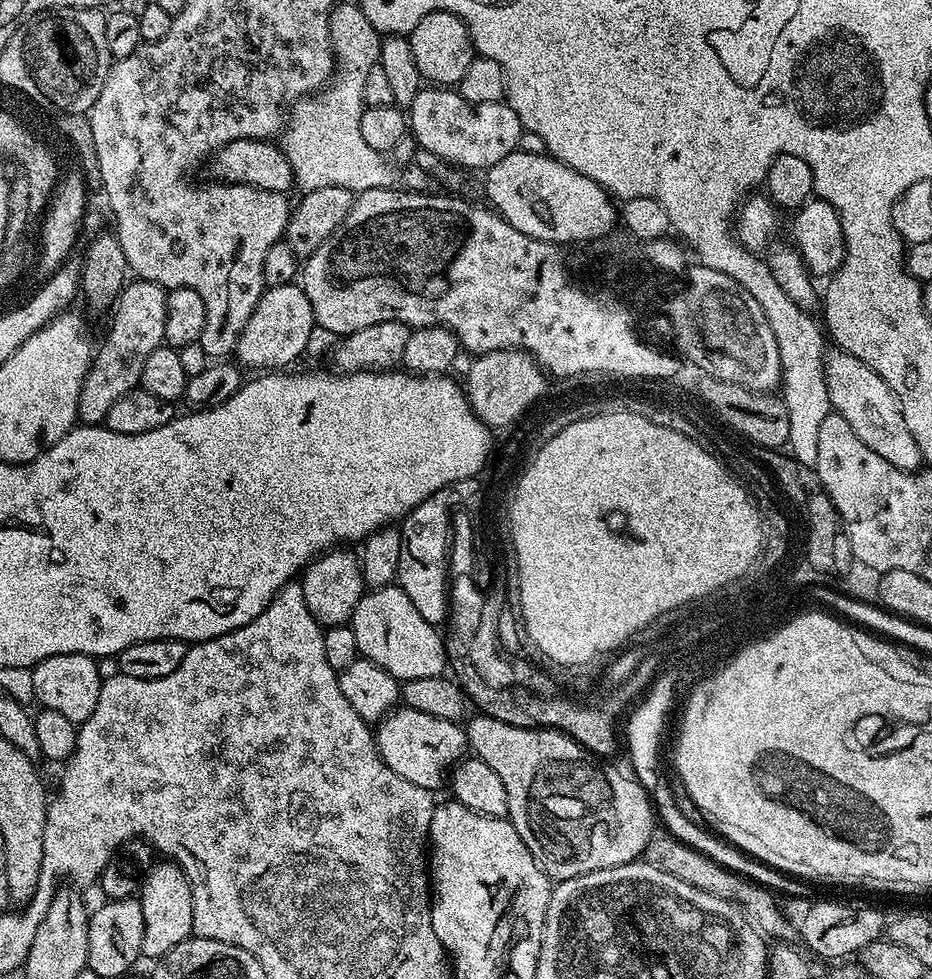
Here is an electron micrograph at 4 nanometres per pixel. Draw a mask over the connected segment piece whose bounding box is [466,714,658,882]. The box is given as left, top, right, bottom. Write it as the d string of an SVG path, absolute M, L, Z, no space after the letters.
M483 714L473 715L467 721L466 731L471 751L476 751L473 752L475 759L486 762L486 766L502 778L502 786L506 786L507 819L512 821L514 830L518 830L522 842L532 851L532 857L553 881L639 861L652 837L657 835L658 817L648 791L627 771L619 772L612 762L593 756L571 736L557 730L510 726Z

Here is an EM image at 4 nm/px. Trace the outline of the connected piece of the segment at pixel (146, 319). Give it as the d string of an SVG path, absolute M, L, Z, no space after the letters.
M138 278L124 286L111 309L112 321L108 324L108 333L95 349L92 365L82 382L82 394L78 394L78 420L81 425L103 425L106 414L110 414L110 406L114 406L122 394L130 394L130 390L140 387L146 358L164 344L167 301L168 292L160 284Z

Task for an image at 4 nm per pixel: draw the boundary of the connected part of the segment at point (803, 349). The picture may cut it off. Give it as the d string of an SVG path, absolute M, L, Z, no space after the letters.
M758 254L752 257L752 272L760 272L760 280L756 280L756 284L746 284L743 288L754 298L758 298L758 306L762 306L766 322L770 322L770 330L774 330L774 338L778 342L778 358L782 362L782 399L786 414L790 414L787 447L792 448L790 456L797 465L804 467L805 464L808 470L812 470L818 462L818 429L832 411L824 377L824 332L820 329L819 322L812 317L813 313L798 306L798 302L794 302L782 290L782 286L775 281L773 272L769 270L767 261Z

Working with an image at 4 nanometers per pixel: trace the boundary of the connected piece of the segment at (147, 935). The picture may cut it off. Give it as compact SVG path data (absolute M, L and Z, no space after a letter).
M164 862L168 864L153 863L148 869L148 875L144 877L144 883L138 889L138 899L142 906L142 922L144 923L144 933L142 934L142 953L145 957L153 956L159 958L164 956L178 942L187 940L193 935L194 926L194 902L192 901L192 887L186 878L183 867L176 862Z

